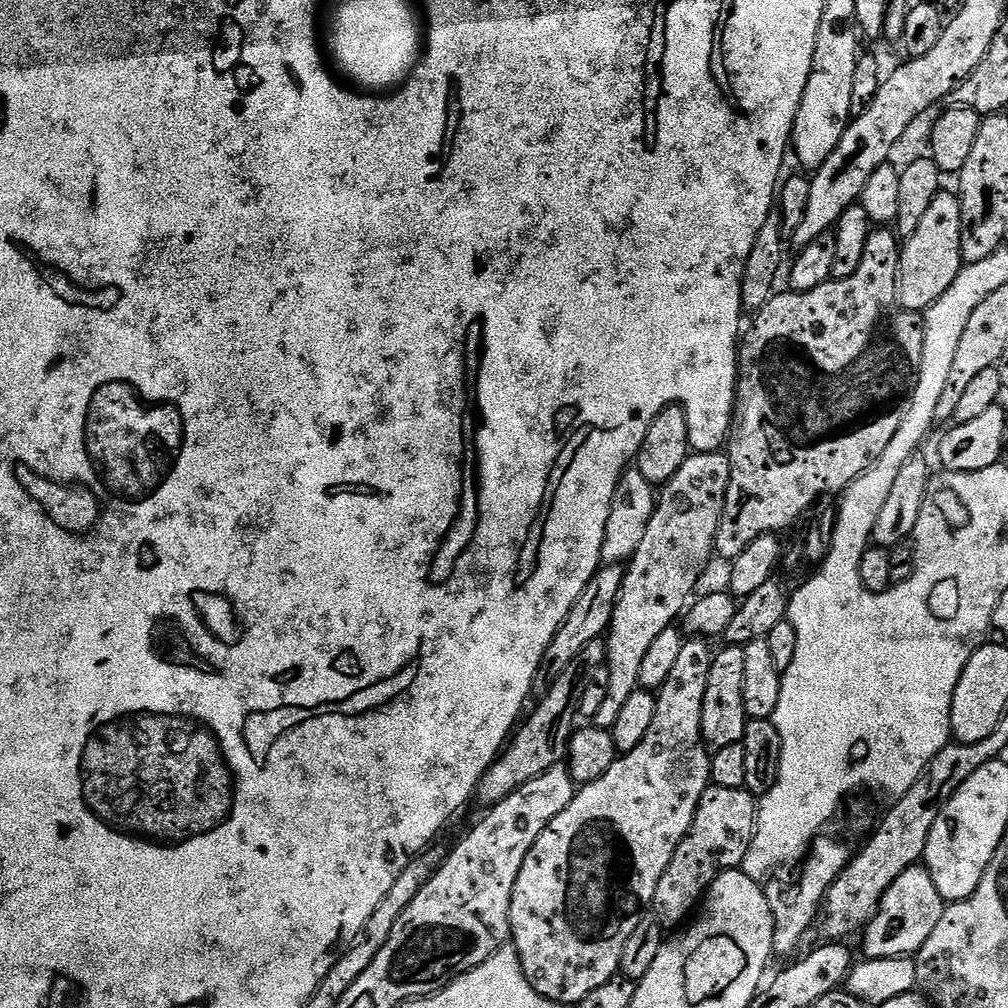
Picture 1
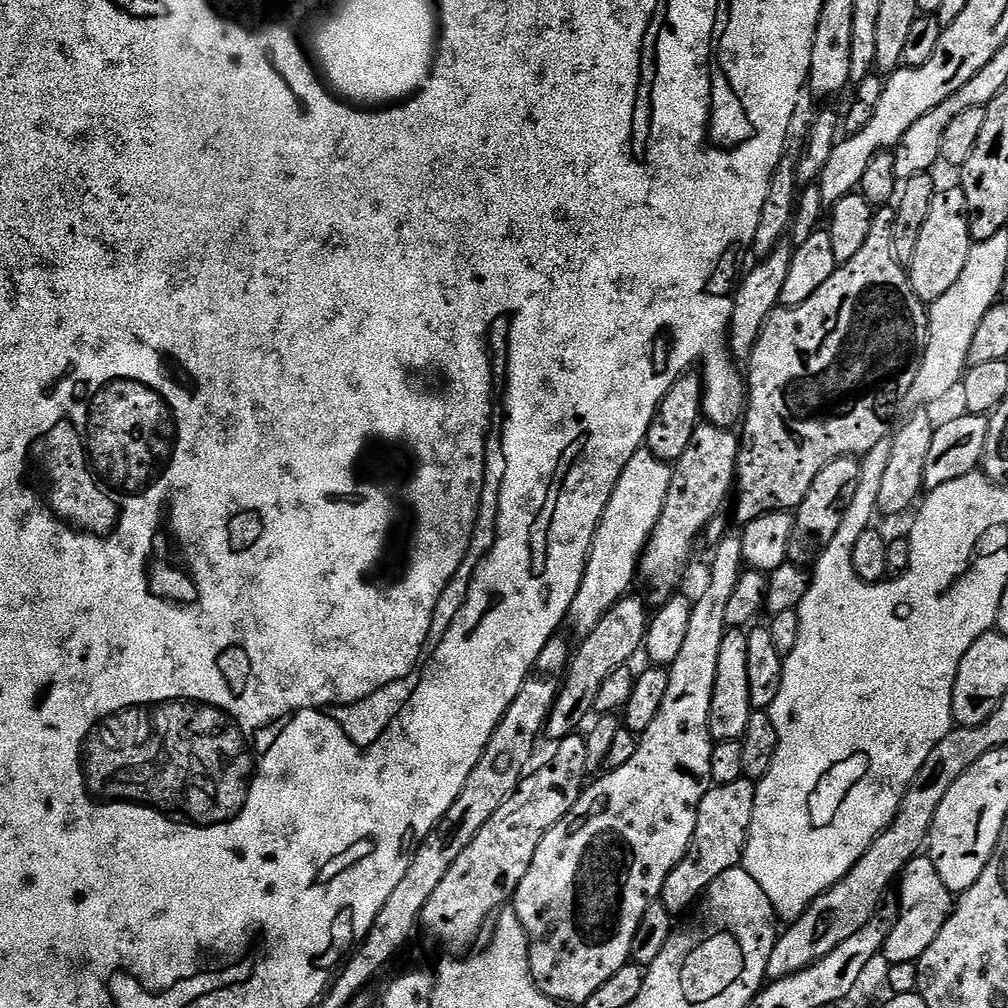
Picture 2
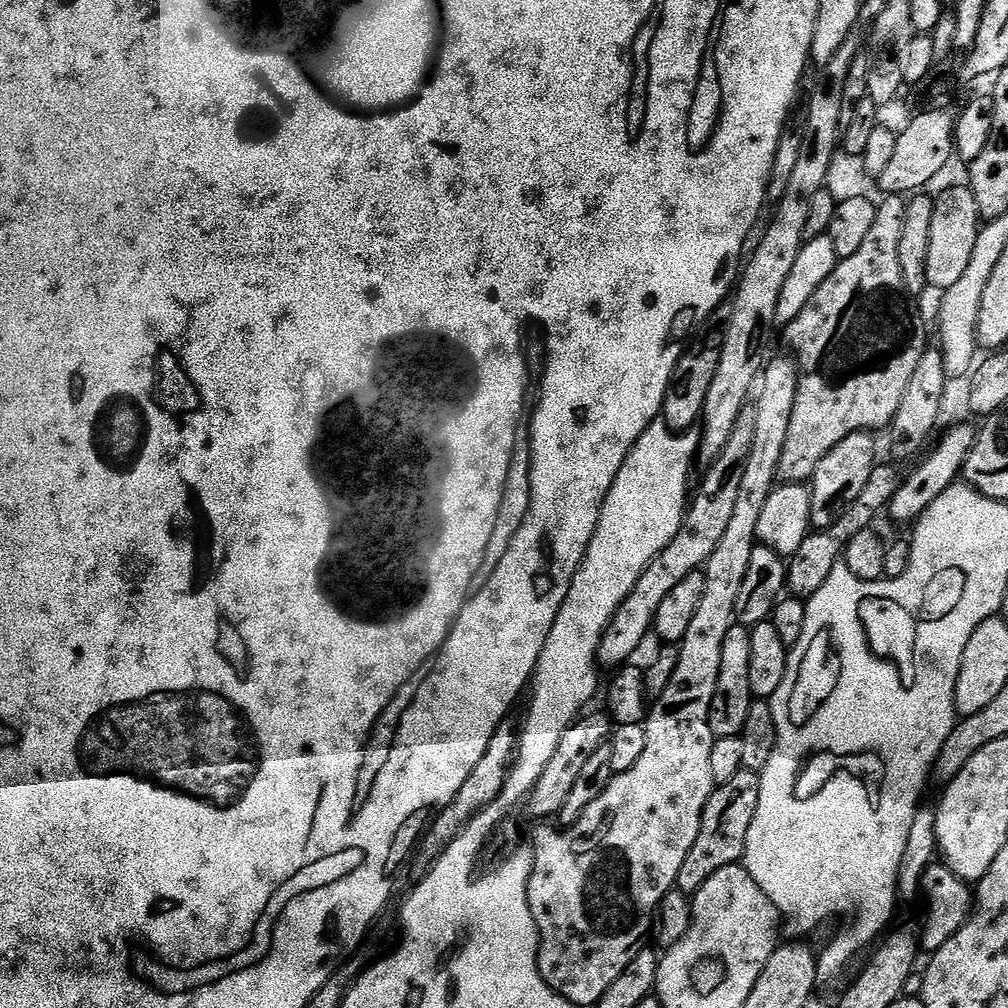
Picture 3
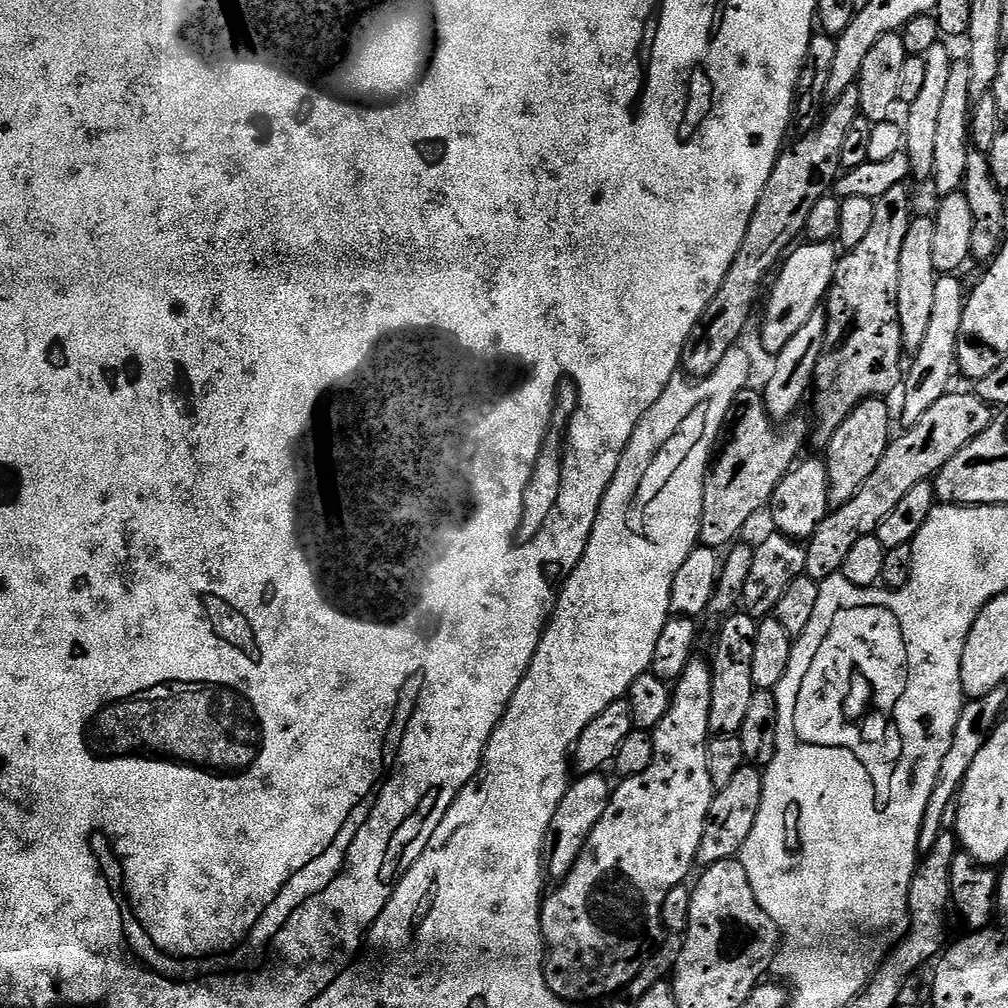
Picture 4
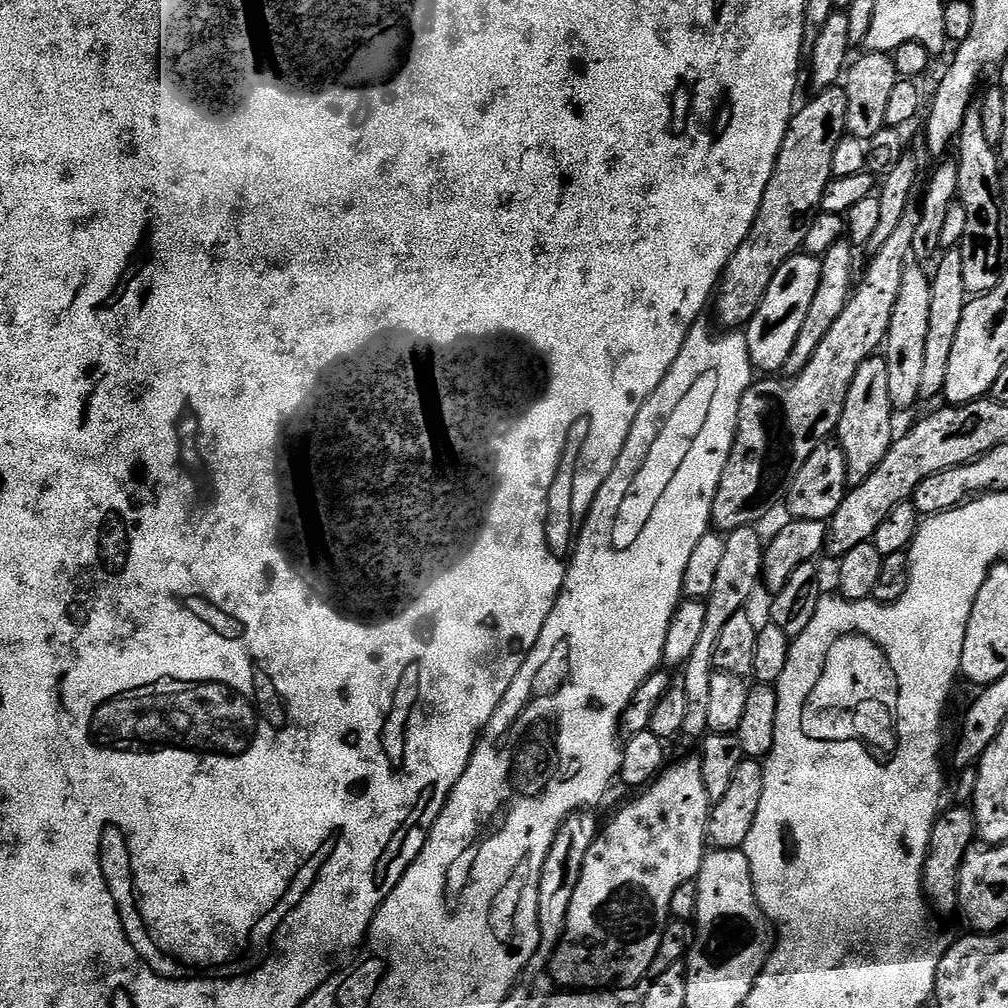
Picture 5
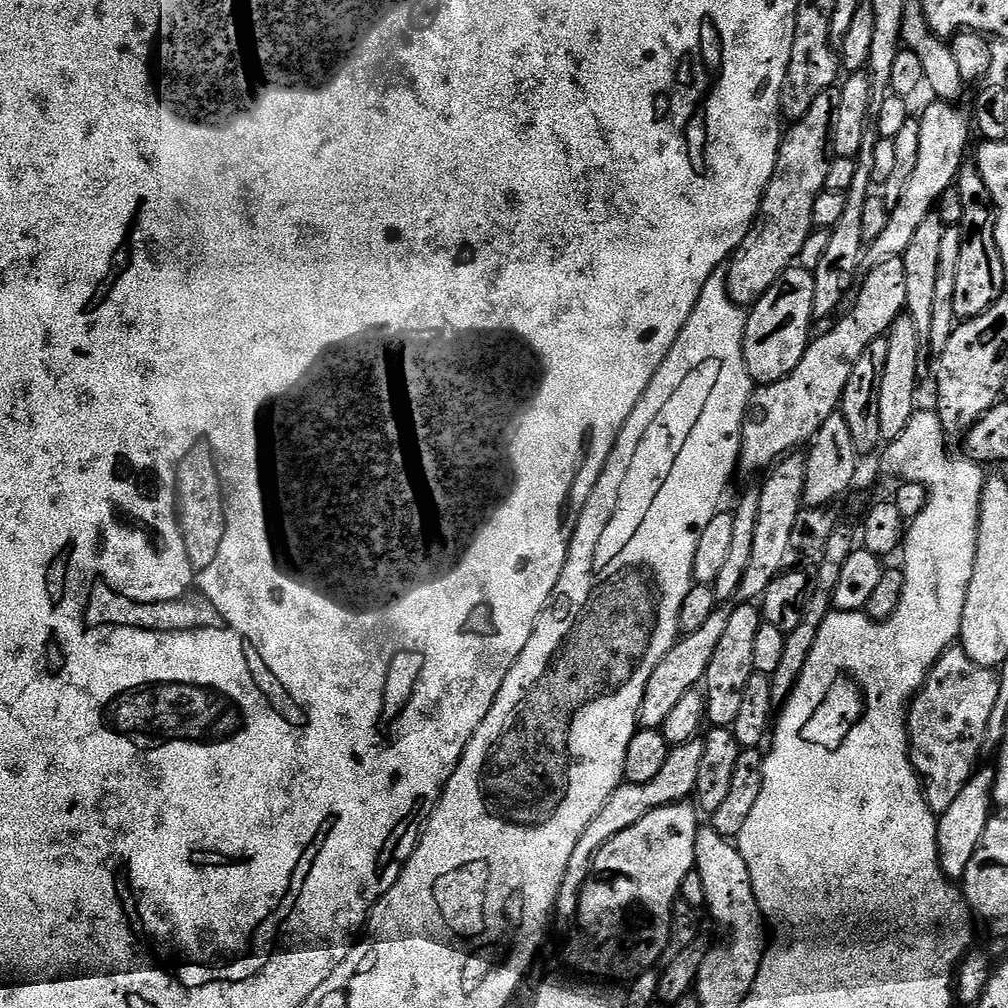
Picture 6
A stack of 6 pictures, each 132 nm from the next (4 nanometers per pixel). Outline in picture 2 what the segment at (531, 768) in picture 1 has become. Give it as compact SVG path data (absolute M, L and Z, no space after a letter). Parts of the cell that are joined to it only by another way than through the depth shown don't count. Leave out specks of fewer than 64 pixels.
M625 595L624 599L619 600L612 609L604 613L604 617L598 622L598 626L594 626L594 630L590 630L588 635L579 641L580 645L578 643L575 645L572 659L564 673L564 684L561 686L558 698L550 710L546 736L547 739L552 739L552 742L559 742L565 740L567 736L577 735L585 727L584 719L588 715L590 715L589 717L593 715L596 695L598 689L602 687L602 682L606 682L606 678L610 678L610 674L616 668L631 665L633 663L631 660L635 658L636 652L638 656L638 653L643 649L644 636L648 632L650 612L644 609L644 604L638 597L632 595Z

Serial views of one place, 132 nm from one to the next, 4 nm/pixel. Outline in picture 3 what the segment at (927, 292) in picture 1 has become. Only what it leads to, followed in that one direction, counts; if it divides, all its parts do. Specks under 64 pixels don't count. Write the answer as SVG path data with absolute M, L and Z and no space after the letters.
M971 187L948 188L934 200L934 222L930 222L930 250L926 253L926 278L934 289L946 290L962 279L966 265L974 254L974 242L982 221L978 214L978 202L974 202Z

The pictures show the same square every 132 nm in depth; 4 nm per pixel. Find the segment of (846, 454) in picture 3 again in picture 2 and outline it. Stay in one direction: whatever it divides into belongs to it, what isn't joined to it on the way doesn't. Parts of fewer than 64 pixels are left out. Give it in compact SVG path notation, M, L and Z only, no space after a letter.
M843 456L830 466L826 466L810 482L810 490L806 490L806 498L801 502L800 507L795 509L794 519L796 531L792 547L788 550L788 559L791 563L801 566L811 565L826 546L834 539L834 534L838 534L838 526L842 526L842 518L858 491L858 478L862 475L862 464L857 457Z

